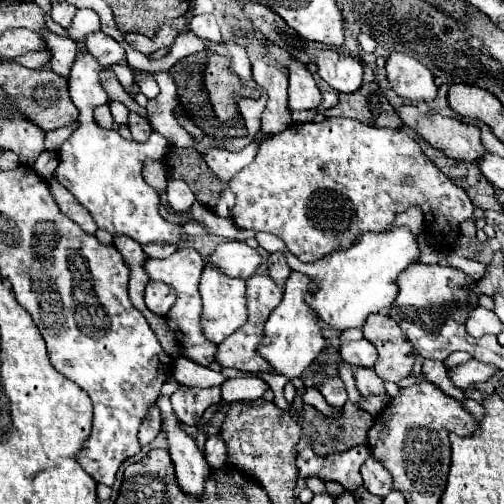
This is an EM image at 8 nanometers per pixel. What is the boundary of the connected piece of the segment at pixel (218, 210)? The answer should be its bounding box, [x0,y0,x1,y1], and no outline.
[213,187,235,217]

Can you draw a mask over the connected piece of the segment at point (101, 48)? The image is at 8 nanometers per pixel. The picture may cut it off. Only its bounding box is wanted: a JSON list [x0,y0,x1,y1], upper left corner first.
[85,31,127,67]

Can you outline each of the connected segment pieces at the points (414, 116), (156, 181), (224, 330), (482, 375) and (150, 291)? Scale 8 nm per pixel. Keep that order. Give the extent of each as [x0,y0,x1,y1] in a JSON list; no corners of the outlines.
[[395,105,485,161],[142,160,167,194],[199,263,247,343],[451,358,497,389],[145,281,175,317]]

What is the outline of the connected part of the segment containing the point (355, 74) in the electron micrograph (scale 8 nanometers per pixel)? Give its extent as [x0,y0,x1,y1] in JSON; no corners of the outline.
[315,49,363,93]

